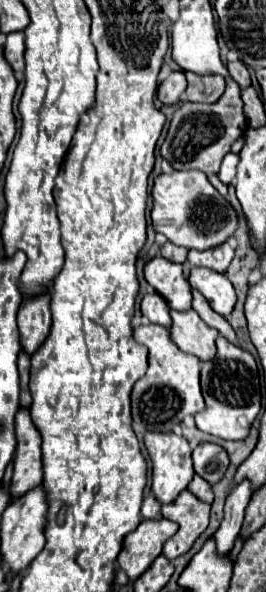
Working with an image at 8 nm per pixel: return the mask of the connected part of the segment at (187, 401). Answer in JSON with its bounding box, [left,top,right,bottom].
[132,324,204,432]

